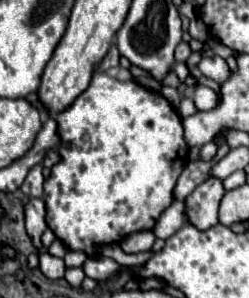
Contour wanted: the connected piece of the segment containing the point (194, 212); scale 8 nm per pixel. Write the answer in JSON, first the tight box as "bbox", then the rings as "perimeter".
{"bbox":[186,177,224,229],"perimeter":[[[210,177],[204,183],[200,183],[192,195],[186,199],[186,215],[192,225],[198,229],[208,229],[218,223],[218,205],[224,195],[222,179]]]}

